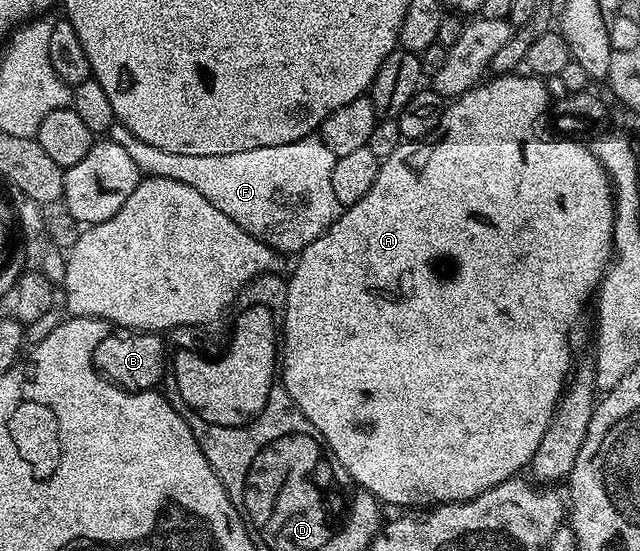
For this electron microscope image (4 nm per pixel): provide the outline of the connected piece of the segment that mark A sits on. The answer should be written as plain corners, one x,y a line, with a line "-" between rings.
513,73
510,75
496,75
485,78
483,81
471,87
464,95
451,100
445,106
442,113
442,121
438,121
438,129
430,133
425,139
413,139
401,142
394,153
382,160
378,169
378,177
374,185
370,185
370,193
362,197
354,205
343,208
339,217
332,222
330,229
322,233
310,245
306,245
304,251
299,252
296,268
292,271
292,276
287,276
288,296
286,297
286,309
284,310
284,338
282,340
282,374
284,384
290,393
290,397
306,413
310,425
318,429
318,433
326,441
326,445
338,457
338,461
350,473
350,477
359,485
364,487
370,494
375,495
381,504
393,503
396,509
423,509
425,507
435,507
437,503
464,503
467,499
478,497
498,485
502,481
517,478
520,471
531,464
534,457
534,449
538,449
538,441
542,441
542,433
552,420
552,414
556,412
556,403
560,400
560,395
570,378
569,372
573,370
574,358
572,359
572,326
580,319
580,314
584,311
584,306
589,306
590,300
597,294
600,282
604,279
604,272
608,270
608,264
613,257
612,234
614,233
614,188
608,179
606,169
594,157
591,146
583,142
567,137
551,137
543,139
536,132
536,122
540,119
540,114
547,112
550,107
550,96
547,91
545,80
531,74

